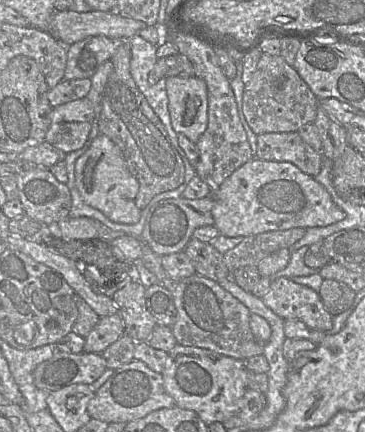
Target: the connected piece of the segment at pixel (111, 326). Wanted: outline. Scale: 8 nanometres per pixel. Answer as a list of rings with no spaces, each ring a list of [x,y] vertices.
[[[119,313],[100,317],[95,327],[84,337],[83,352],[101,354],[125,333]]]

